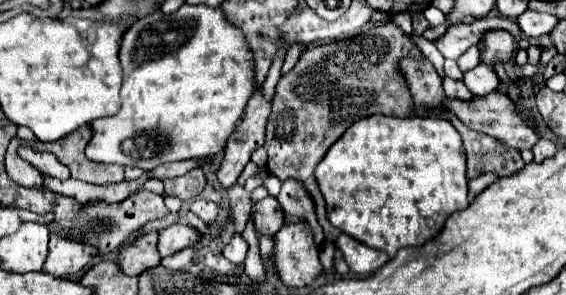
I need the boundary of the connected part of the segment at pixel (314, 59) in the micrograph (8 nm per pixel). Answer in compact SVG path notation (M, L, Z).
M393 23L375 25L375 35L355 41L337 41L321 47L307 47L299 63L285 73L273 95L273 111L267 123L265 151L269 155L267 169L279 181L297 179L309 191L317 219L325 231L325 239L335 243L341 231L333 227L325 213L323 195L315 183L313 171L327 149L359 119L383 113L395 117L413 117L413 95L399 69L401 59L425 59L419 47L403 29Z

